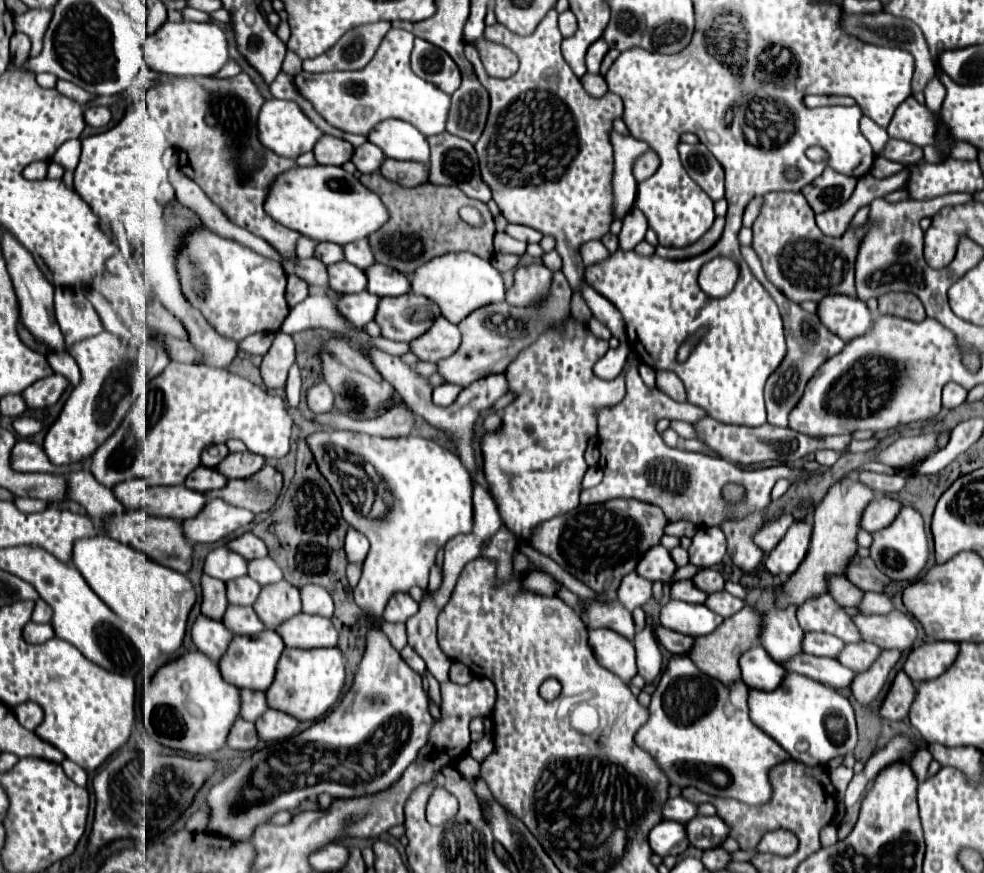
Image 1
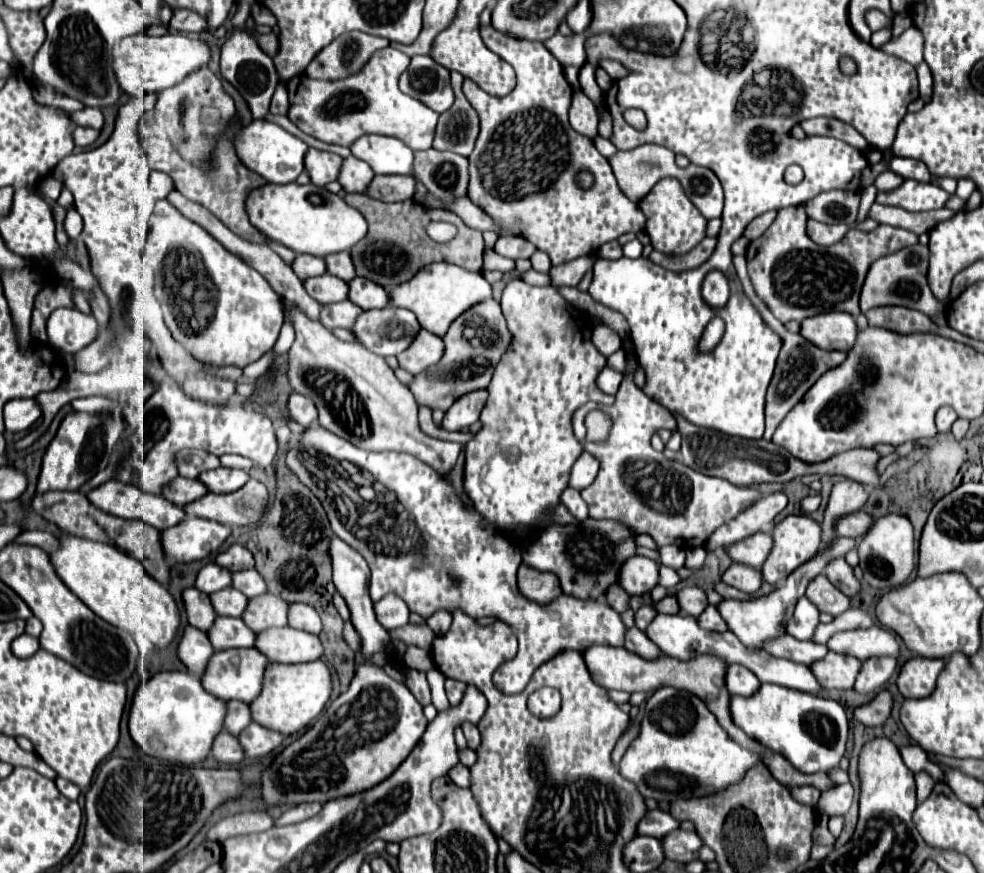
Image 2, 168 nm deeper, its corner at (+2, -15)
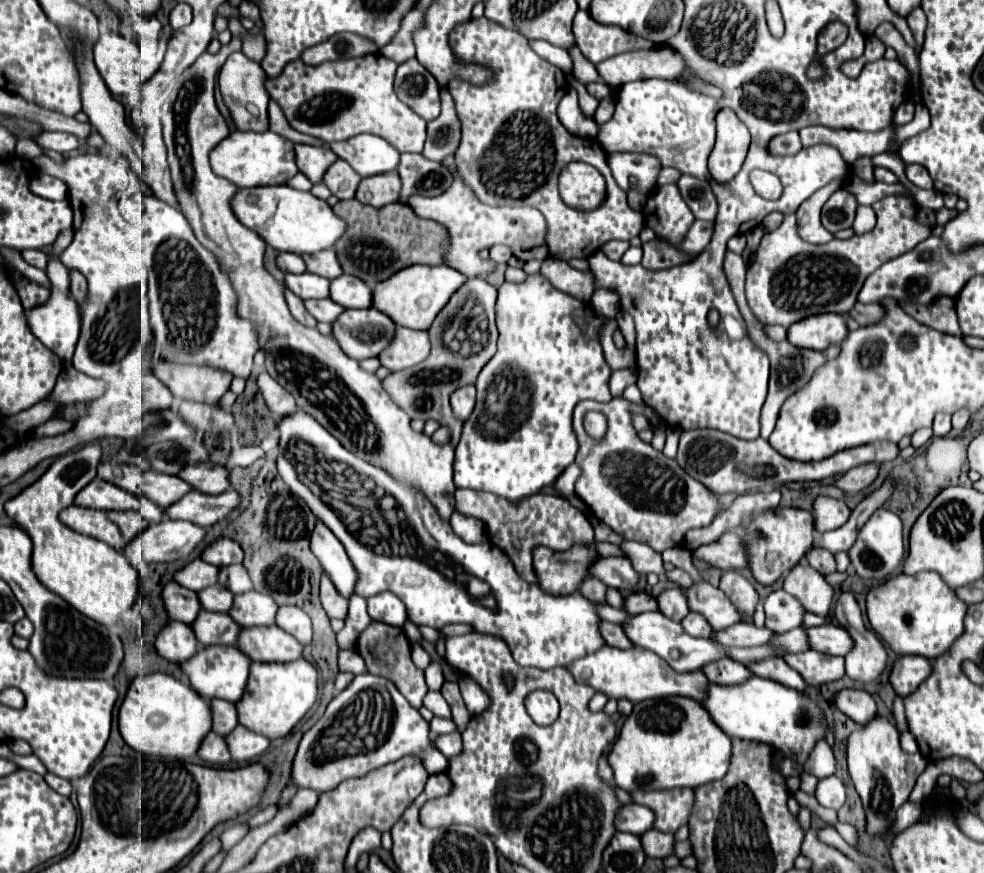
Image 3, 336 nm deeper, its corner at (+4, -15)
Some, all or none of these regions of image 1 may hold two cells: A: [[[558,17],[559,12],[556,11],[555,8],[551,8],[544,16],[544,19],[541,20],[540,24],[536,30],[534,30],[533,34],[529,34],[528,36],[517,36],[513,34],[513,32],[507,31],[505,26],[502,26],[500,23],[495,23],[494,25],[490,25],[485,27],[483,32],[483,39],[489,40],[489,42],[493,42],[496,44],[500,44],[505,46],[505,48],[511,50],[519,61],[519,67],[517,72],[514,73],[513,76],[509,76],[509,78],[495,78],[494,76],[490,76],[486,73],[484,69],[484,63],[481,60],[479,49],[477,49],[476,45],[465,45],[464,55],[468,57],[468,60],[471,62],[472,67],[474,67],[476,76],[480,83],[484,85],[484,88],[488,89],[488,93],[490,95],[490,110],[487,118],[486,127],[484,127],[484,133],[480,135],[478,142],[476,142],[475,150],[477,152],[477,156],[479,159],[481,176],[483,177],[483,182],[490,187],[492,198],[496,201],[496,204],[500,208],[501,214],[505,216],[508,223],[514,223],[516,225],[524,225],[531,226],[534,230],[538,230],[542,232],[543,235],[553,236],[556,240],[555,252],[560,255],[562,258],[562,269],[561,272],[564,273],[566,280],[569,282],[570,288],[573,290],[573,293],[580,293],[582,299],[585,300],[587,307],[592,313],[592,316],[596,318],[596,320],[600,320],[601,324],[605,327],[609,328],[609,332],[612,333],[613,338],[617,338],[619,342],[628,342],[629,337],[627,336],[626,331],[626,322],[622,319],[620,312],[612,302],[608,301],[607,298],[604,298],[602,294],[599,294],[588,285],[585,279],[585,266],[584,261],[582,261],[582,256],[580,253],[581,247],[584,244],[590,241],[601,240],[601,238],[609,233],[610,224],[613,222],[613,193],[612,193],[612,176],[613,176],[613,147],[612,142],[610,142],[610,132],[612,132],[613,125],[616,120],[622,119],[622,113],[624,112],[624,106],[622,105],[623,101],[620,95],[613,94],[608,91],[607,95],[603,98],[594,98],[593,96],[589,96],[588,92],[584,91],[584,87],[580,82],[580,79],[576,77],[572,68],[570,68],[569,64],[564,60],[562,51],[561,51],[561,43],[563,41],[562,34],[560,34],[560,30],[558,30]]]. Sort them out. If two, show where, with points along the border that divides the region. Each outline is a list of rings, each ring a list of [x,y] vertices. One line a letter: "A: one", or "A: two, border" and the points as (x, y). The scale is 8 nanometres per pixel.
A: one

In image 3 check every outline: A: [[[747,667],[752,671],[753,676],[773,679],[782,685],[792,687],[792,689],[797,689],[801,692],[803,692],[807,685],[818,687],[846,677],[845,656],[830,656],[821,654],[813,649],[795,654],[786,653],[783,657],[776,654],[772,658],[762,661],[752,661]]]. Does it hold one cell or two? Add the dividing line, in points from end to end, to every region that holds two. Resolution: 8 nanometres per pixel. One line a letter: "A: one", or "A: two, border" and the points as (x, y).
A: two, border (783, 657), (795, 670), (807, 684)

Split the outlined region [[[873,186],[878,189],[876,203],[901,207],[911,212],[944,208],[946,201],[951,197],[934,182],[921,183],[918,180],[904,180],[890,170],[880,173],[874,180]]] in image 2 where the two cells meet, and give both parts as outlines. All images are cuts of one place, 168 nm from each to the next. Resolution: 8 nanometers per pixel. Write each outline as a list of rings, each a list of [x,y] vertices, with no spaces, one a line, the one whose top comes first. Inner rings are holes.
[[[887,170],[878,175],[876,180],[874,180],[873,186],[875,186],[878,191],[893,191],[896,187],[900,187],[903,181],[905,180],[900,177],[900,175]]]
[[[906,179],[893,191],[878,191],[875,202],[901,207],[906,211],[923,212],[944,208],[950,197],[949,193],[934,182],[921,183],[918,180]]]

